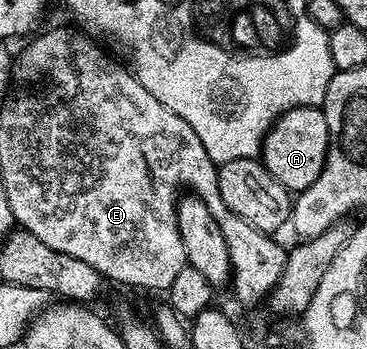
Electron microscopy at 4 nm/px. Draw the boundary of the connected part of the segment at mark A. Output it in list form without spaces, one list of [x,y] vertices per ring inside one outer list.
[[[292,107],[284,111],[273,123],[273,128],[261,140],[260,160],[265,168],[290,193],[307,190],[315,177],[323,173],[323,165],[327,157],[327,117],[321,107]]]

